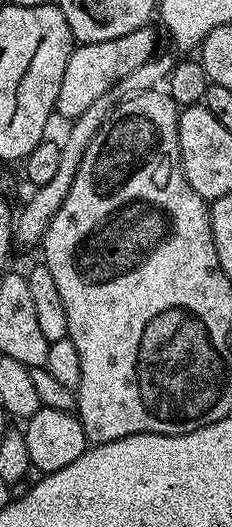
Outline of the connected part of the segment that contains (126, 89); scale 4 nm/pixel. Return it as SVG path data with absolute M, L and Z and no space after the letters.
M155 56L138 68L136 72L132 72L124 80L118 81L104 96L96 100L96 103L92 104L86 112L71 122L69 122L69 119L57 114L57 112L48 116L47 123L44 124L44 136L42 139L56 144L56 148L60 151L60 168L56 171L56 180L52 180L52 184L44 184L37 187L33 191L34 195L27 200L26 207L22 210L22 215L20 213L17 215L16 238L19 243L22 241L24 245L34 247L41 243L42 238L52 224L52 220L60 212L60 208L72 188L74 177L83 162L84 152L87 150L88 144L97 136L100 128L109 118L111 111L120 105L121 102L127 100L128 97L155 89L159 84L162 84L158 82L164 81L165 78L167 81L171 77L175 66L176 62L173 62L172 59Z

